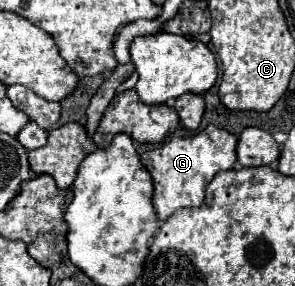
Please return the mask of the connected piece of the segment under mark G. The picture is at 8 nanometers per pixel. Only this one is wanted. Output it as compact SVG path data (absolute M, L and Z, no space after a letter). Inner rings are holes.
M210 124L202 132L196 132L186 138L184 136L172 138L152 150L142 152L140 160L154 180L152 204L156 208L158 220L166 220L170 214L174 214L180 208L200 206L204 200L204 190L214 178L214 174L234 168L236 142L238 142L236 136Z

